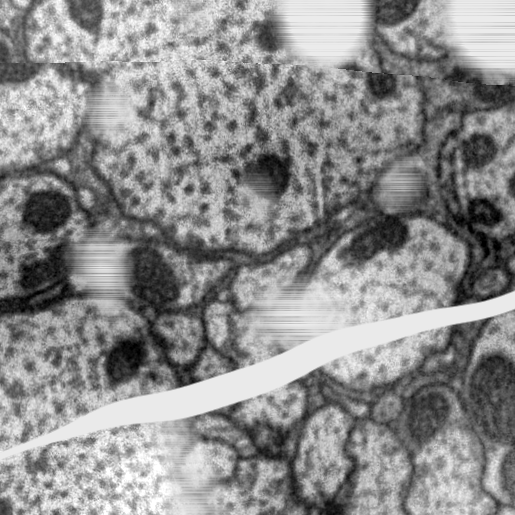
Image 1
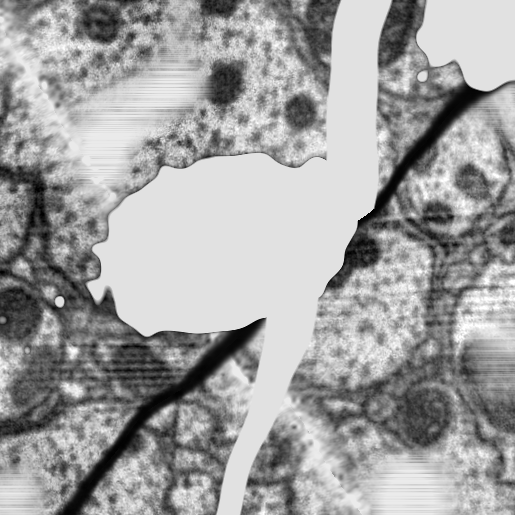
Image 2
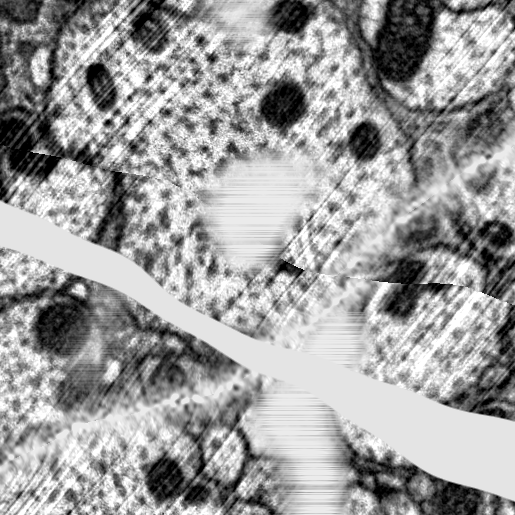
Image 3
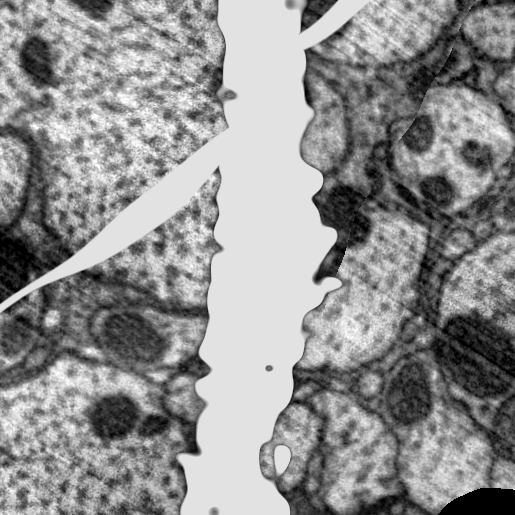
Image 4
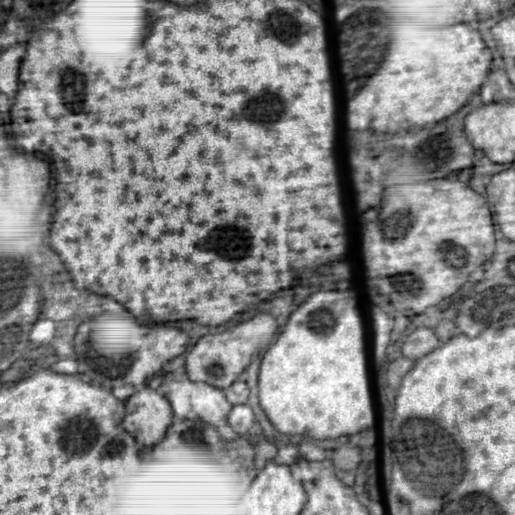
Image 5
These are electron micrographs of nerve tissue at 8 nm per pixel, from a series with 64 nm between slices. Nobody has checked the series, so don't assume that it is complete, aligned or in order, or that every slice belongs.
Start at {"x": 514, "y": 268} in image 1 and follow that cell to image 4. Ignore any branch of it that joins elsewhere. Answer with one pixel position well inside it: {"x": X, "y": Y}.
{"x": 483, "y": 230}

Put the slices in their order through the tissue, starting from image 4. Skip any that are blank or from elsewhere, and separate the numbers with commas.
4, 5, 3, 2, 1

